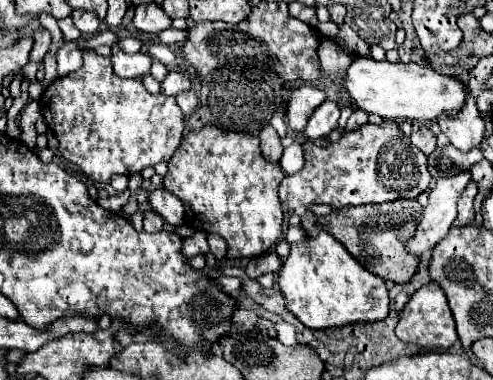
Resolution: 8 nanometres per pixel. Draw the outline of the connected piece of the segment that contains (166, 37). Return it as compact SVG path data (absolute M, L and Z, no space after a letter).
M168 29L164 32L160 33L158 36L159 41L164 44L170 44L170 43L181 43L188 32L188 29Z

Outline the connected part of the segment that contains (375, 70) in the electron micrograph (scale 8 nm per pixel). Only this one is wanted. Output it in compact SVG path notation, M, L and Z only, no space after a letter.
M356 56L354 62L348 68L348 78L344 82L348 88L354 104L360 106L360 110L378 114L384 120L394 122L420 122L420 124L432 124L438 122L440 116L458 116L458 112L464 108L466 102L466 84L460 78L444 76L436 72L430 66L420 66L414 62L376 62L372 58Z

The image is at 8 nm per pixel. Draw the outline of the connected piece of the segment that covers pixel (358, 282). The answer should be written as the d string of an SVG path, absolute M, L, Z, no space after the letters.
M322 232L316 238L306 238L292 246L290 256L278 272L278 286L290 312L312 330L352 322L376 322L388 316L388 290L384 280L362 268L330 232Z

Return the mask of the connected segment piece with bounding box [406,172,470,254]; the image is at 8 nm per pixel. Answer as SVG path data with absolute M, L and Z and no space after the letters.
M470 172L450 178L438 178L430 188L430 200L424 208L416 234L406 242L410 254L422 254L442 242L456 220L456 202L470 180Z

